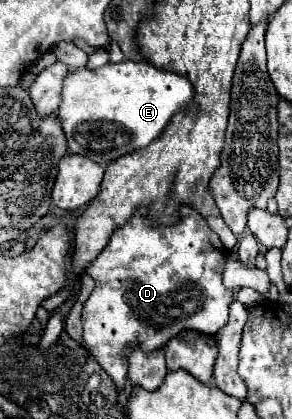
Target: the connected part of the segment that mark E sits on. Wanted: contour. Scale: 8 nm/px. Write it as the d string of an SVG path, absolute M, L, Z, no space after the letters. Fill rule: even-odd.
M123 60L119 64L105 64L97 70L75 70L71 72L63 82L63 94L61 94L61 106L59 106L59 118L67 136L69 152L73 154L85 154L89 160L95 160L101 166L111 164L113 160L119 160L125 154L131 154L135 150L147 148L153 140L157 140L171 118L177 112L187 112L193 104L195 90L191 82L179 74L159 70L149 62L133 62Z

